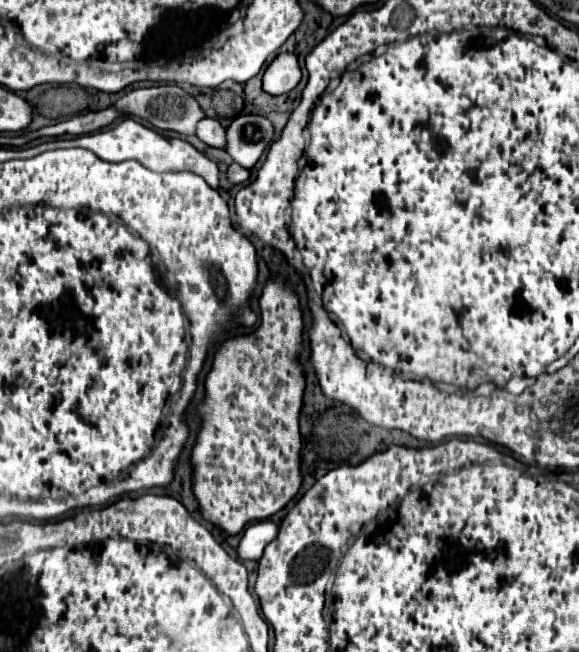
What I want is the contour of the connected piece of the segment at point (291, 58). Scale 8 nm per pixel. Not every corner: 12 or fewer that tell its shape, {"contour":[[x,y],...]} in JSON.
{"contour":[[279,53],[263,75],[263,91],[289,93],[301,81],[293,53]]}

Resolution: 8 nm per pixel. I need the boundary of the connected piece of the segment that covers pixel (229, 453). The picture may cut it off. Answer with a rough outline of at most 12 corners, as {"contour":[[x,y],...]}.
{"contour":[[269,281],[223,343],[193,449],[229,535],[301,485],[299,297]]}

